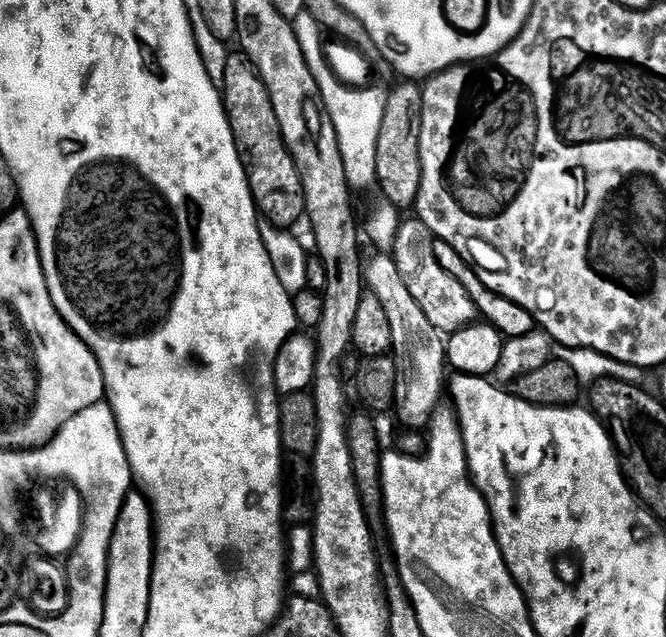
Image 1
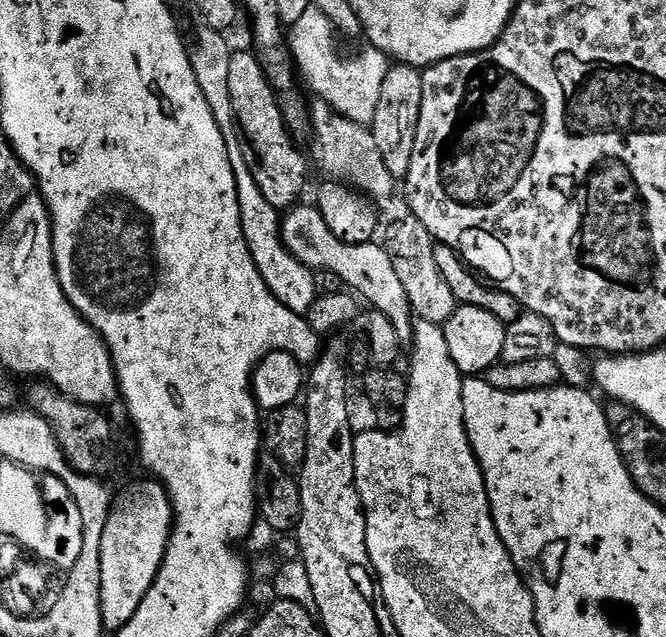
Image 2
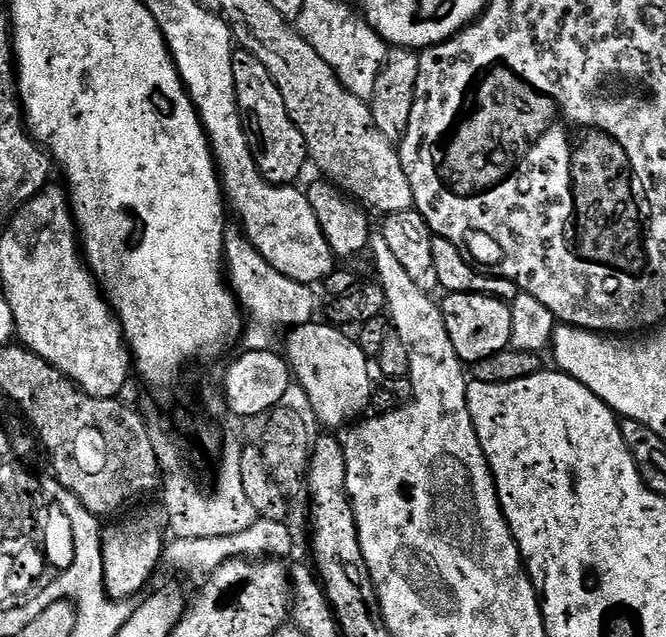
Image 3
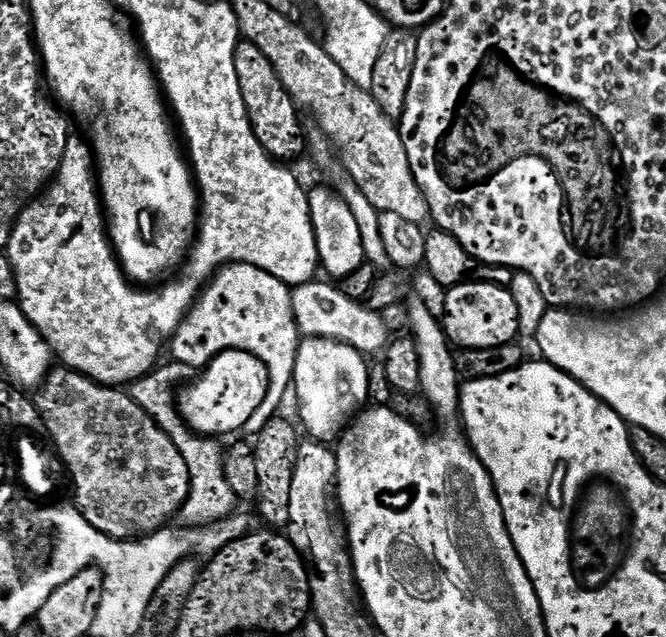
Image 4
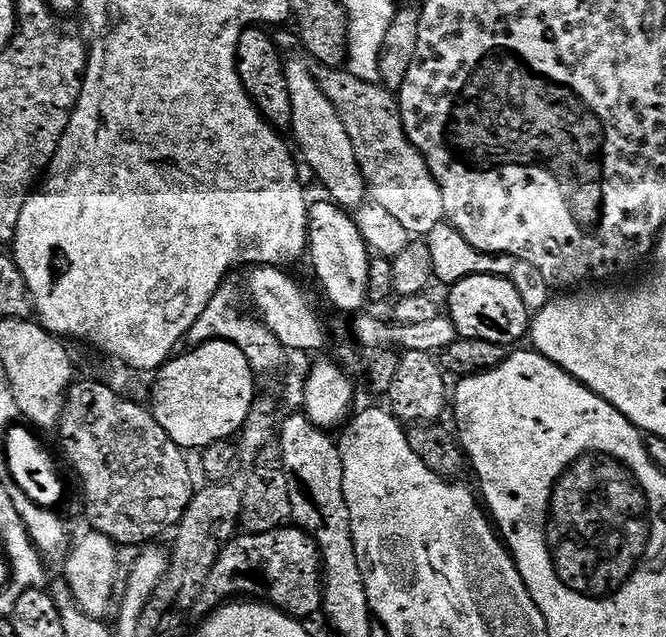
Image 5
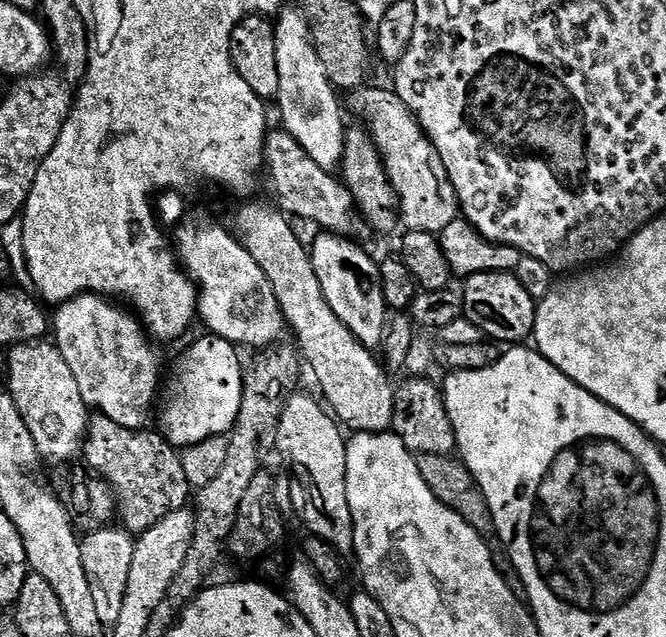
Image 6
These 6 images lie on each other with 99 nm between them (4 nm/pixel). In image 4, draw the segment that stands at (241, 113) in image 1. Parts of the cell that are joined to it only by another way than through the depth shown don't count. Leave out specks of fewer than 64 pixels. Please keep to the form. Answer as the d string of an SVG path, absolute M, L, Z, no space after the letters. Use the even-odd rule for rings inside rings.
M241 39L234 54L234 74L242 90L242 102L246 102L252 129L258 142L262 142L266 154L281 162L292 162L288 160L298 159L303 152L305 155L306 136L304 140L304 128L300 125L301 113L290 94L286 94L286 86L282 86L282 78L278 78L274 66L270 66L266 54L262 54L262 50L258 50L258 46L249 40Z

